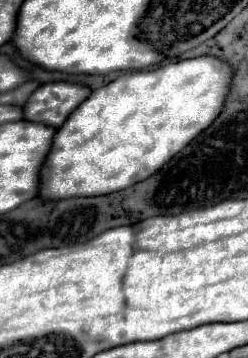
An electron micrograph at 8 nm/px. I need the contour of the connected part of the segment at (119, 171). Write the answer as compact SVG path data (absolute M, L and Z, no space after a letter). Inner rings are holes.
M197 56L197 58L189 58L189 60L179 60L167 66L159 66L153 70L141 70L141 72L125 72L121 74L117 80L113 80L111 84L93 90L91 96L81 102L81 108L77 108L73 112L73 116L67 118L67 122L57 128L57 134L53 138L53 148L45 160L45 166L41 170L41 198L51 198L51 200L61 200L61 198L73 198L73 196L101 196L101 194L111 194L117 190L123 190L127 186L133 186L135 182L141 182L145 178L149 178L151 174L155 174L167 160L171 160L177 152L181 152L181 148L185 148L191 140L195 140L205 128L209 128L209 124L213 124L213 120L219 116L221 108L225 106L225 96L229 96L229 64L225 64L225 60L217 60L217 56Z

